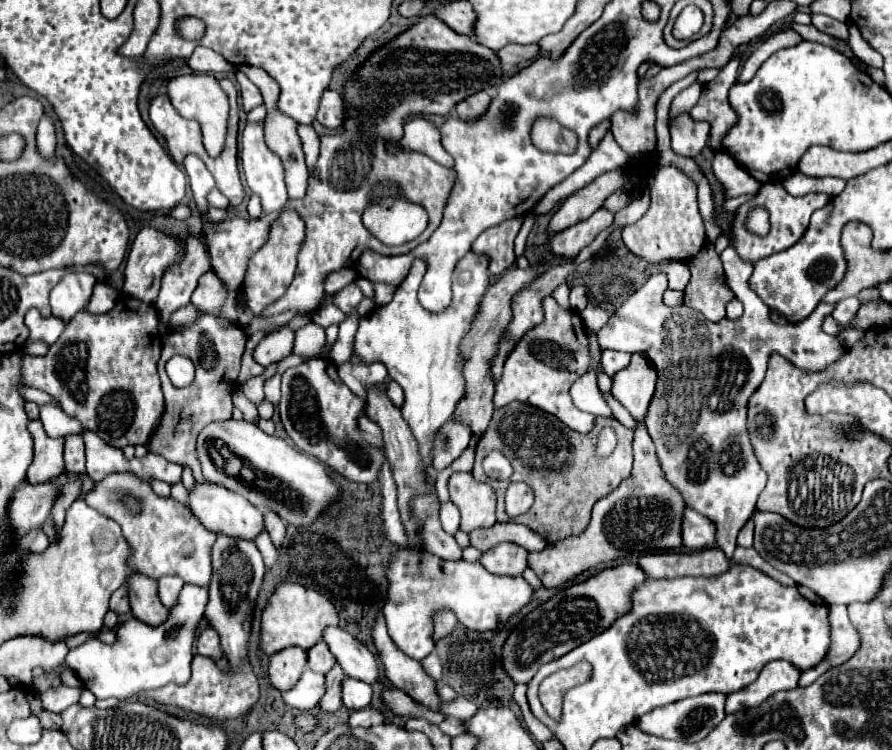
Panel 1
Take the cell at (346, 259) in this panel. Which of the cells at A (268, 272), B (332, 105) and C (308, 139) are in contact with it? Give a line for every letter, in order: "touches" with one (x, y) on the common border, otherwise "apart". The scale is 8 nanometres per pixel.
A: touches (297, 256)
B: touches (345, 114)
C: touches (315, 163)

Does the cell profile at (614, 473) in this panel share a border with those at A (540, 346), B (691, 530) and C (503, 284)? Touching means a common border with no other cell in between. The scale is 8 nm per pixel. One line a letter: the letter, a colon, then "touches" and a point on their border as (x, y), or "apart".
A: touches (551, 414)
B: apart
C: touches (489, 422)

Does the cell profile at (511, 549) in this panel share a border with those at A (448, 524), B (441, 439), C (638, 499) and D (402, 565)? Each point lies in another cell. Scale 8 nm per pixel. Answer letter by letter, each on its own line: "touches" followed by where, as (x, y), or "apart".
A: apart
B: apart
C: touches (527, 559)
D: touches (497, 574)

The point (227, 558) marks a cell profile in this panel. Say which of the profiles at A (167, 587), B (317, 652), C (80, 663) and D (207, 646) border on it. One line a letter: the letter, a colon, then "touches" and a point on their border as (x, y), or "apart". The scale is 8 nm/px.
A: apart
B: apart
C: touches (171, 682)
D: touches (219, 649)

